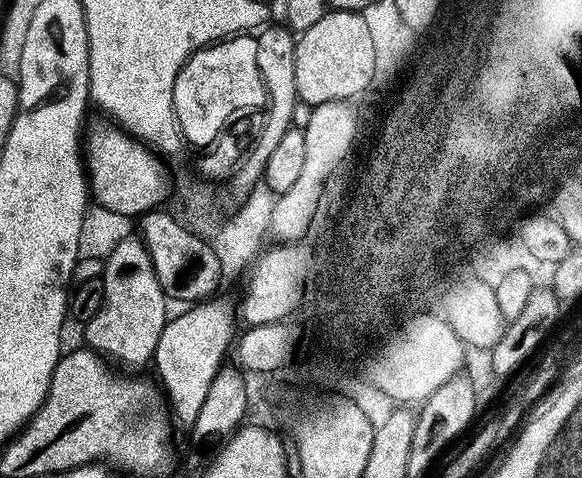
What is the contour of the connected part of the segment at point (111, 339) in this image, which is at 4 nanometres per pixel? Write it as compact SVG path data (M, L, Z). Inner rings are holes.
M128 235L105 258L101 281L102 307L95 313L94 319L83 324L83 342L93 352L128 365L148 363L159 348L160 335L168 320L168 298L158 283L149 253L139 236Z

